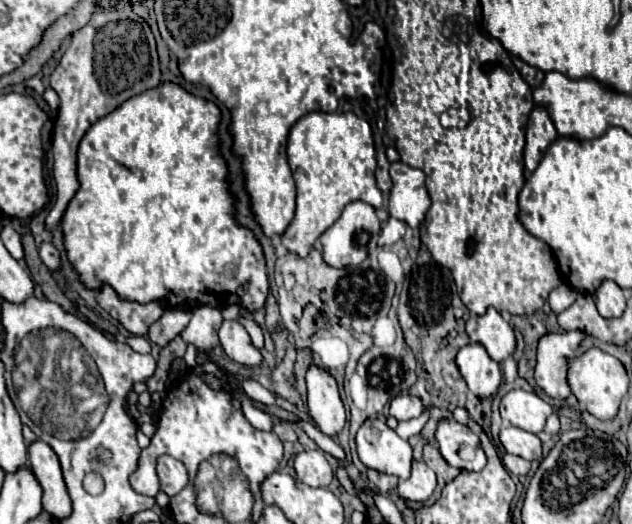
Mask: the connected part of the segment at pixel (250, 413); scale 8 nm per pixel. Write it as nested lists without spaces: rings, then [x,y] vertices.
[[[244,400],[244,402],[242,402],[242,412],[244,412],[246,420],[248,420],[254,428],[258,428],[258,430],[272,430],[272,428],[274,428],[274,422],[272,422],[270,414],[254,408],[254,406],[250,404],[250,400]]]

